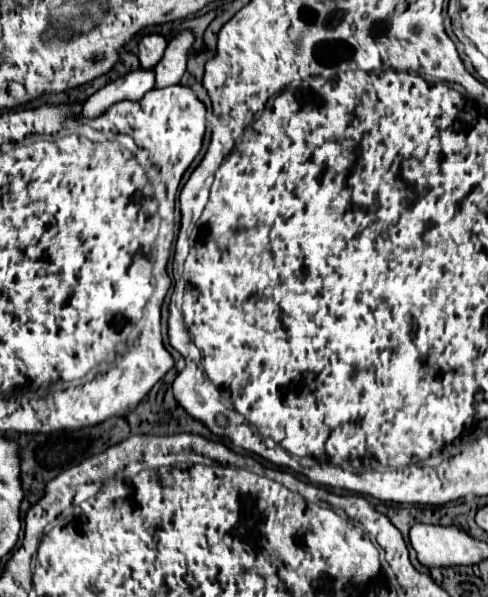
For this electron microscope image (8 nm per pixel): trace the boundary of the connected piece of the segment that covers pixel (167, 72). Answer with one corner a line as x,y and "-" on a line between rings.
188,30
180,32
168,42
164,58
154,68
154,74
156,74
154,88
166,88
166,86
174,86
180,82
186,70
186,56
188,56
192,42
194,42
194,34

